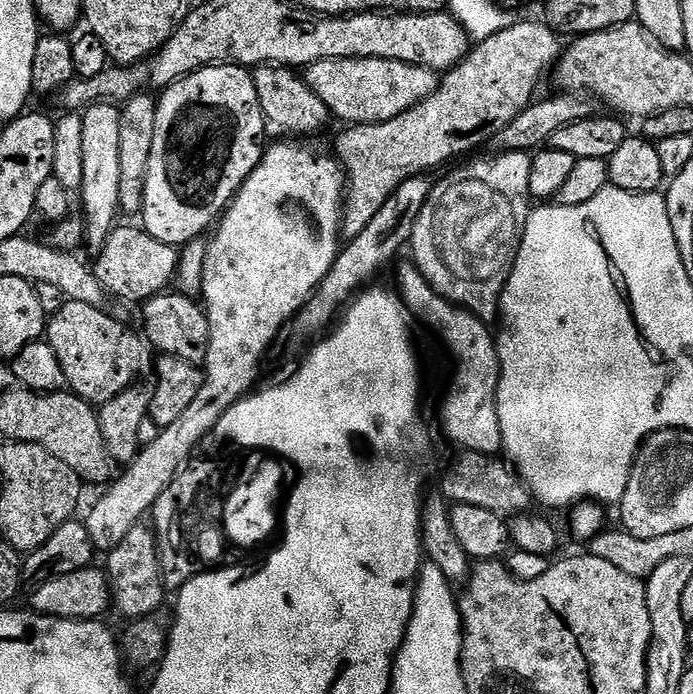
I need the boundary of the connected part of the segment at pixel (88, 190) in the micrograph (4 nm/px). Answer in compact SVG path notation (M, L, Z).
M101 102L98 104L89 104L83 109L82 117L84 121L80 124L80 134L82 140L78 146L84 154L84 181L81 182L78 189L78 200L84 203L84 213L82 219L86 225L86 244L92 247L92 250L98 250L106 242L106 238L112 232L117 223L116 212L121 211L120 207L120 118L122 112L115 103Z

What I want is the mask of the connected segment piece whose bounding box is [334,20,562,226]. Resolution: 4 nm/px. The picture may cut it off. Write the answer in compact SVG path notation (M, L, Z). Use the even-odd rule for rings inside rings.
M524 20L521 24L513 22L498 34L479 41L460 63L439 77L434 94L430 94L410 110L398 114L398 118L390 118L377 124L353 124L345 127L345 132L336 140L334 152L348 177L347 223L349 220L358 226L369 222L404 181L431 173L431 168L440 168L447 160L474 151L483 140L491 141L534 103L540 79L555 69L562 55L561 37L551 23L543 23L535 24L532 20Z

